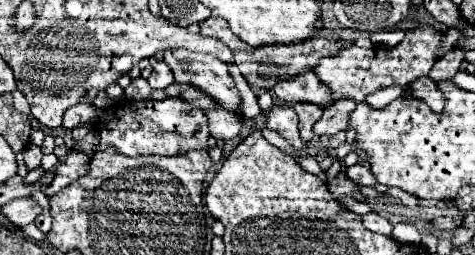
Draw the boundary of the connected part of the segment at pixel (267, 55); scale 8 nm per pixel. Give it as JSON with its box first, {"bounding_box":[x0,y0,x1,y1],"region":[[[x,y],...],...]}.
{"bounding_box":[201,18,343,90],"region":[[[207,18],[203,24],[201,24],[201,34],[203,36],[213,36],[213,38],[219,38],[221,42],[227,45],[234,54],[241,56],[241,72],[244,78],[251,84],[251,86],[257,86],[257,88],[265,88],[265,90],[271,90],[275,86],[275,80],[281,80],[281,78],[289,78],[289,76],[295,76],[303,70],[313,70],[317,60],[325,58],[325,56],[333,56],[343,44],[339,40],[331,40],[331,38],[325,38],[325,36],[315,36],[307,42],[301,42],[301,44],[276,44],[261,46],[259,48],[253,48],[245,42],[241,42],[239,38],[233,34],[227,22],[223,18]]]}

